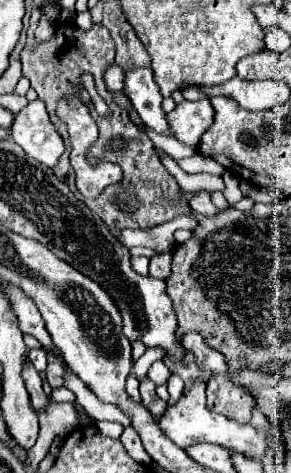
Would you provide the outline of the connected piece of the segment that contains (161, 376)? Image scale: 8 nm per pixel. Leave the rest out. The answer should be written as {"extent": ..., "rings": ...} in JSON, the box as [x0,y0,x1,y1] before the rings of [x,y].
{"extent":[148,361,172,385],"rings":[[[156,361],[156,363],[152,363],[152,367],[150,367],[150,371],[148,371],[148,379],[152,379],[156,385],[166,383],[170,375],[172,375],[172,373],[170,373],[170,369],[166,367],[164,361]]]}

